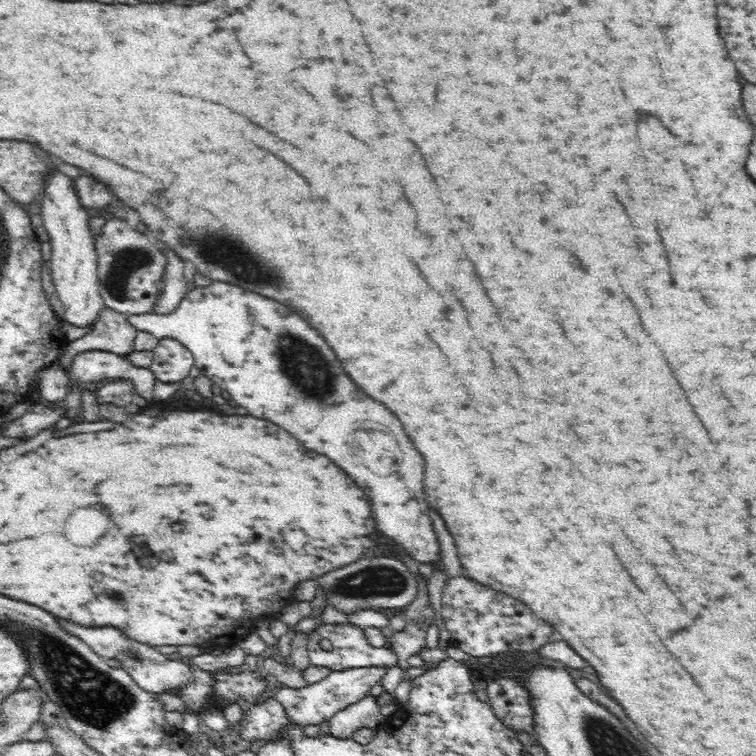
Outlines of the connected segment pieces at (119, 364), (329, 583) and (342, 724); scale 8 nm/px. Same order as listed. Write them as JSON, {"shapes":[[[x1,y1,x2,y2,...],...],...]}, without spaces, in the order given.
{"shapes":[[[87,349,72,357,67,376,69,383,78,384,80,391,102,380,130,380,147,405,155,404,154,385,157,379,148,368,134,365,126,355,120,356,105,349]],[[370,555,360,558,358,562,340,566,317,579,319,587,326,593,326,602,344,614,358,612,358,610,402,609,408,606,420,588,417,580,408,567,399,559,388,556]],[[371,695,364,696,344,710,336,712,330,718,329,726,333,733,338,737,352,738,354,730,358,728,370,728,374,730,375,725,380,725,386,719,378,709,376,698]]]}

